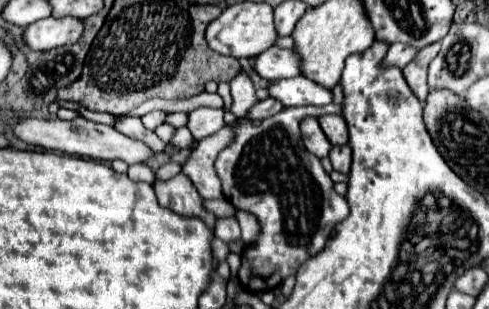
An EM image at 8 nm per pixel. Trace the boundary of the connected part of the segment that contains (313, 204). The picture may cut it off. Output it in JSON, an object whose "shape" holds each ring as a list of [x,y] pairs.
{"shape":[[[331,103],[323,107],[287,107],[281,113],[261,119],[261,121],[249,121],[249,119],[239,119],[239,123],[233,125],[235,131],[235,141],[229,143],[215,161],[217,175],[221,177],[223,183],[223,193],[229,199],[229,203],[237,209],[251,211],[259,223],[261,223],[261,237],[255,245],[247,247],[243,253],[241,269],[239,269],[239,279],[245,289],[249,291],[271,291],[275,289],[285,277],[295,275],[303,259],[309,259],[327,241],[327,235],[333,231],[333,227],[343,221],[349,215],[349,207],[345,197],[337,195],[333,189],[333,181],[321,167],[319,159],[311,155],[307,149],[303,149],[301,133],[299,133],[299,121],[307,115],[321,117],[327,113],[343,113],[343,105]]]}

